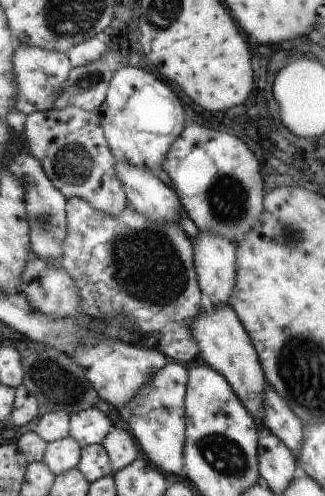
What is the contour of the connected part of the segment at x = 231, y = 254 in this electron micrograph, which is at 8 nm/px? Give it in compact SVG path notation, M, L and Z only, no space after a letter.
M204 232L193 243L202 291L218 309L230 304L238 277L234 245L224 235Z

